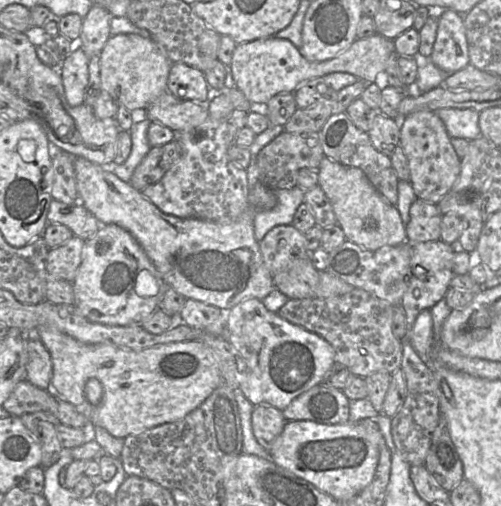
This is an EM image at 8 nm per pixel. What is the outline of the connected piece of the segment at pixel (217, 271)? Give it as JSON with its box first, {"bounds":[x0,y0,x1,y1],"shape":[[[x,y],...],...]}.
{"bounds":[73,157,277,312],"shape":[[[82,157],[73,158],[76,188],[81,203],[101,225],[115,224],[128,231],[160,273],[164,283],[186,299],[215,306],[227,312],[245,299],[263,300],[274,289],[273,275],[264,265],[259,242],[254,234],[254,219],[258,212],[271,210],[277,204],[274,190],[257,182],[248,193],[248,206],[231,222],[213,222],[196,218],[180,218],[163,213],[142,193],[118,178],[113,172]]]}

